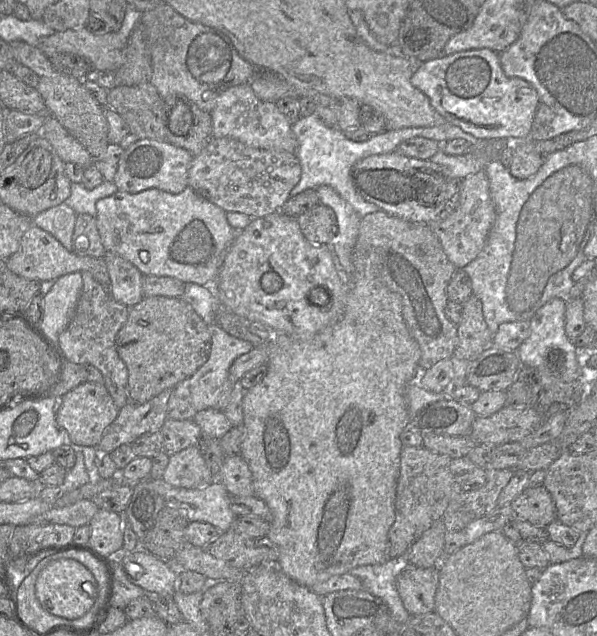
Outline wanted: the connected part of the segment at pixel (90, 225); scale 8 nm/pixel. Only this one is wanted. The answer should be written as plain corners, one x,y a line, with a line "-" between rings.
77,214
72,236
73,252
81,256
103,258
102,244
95,218
89,214

